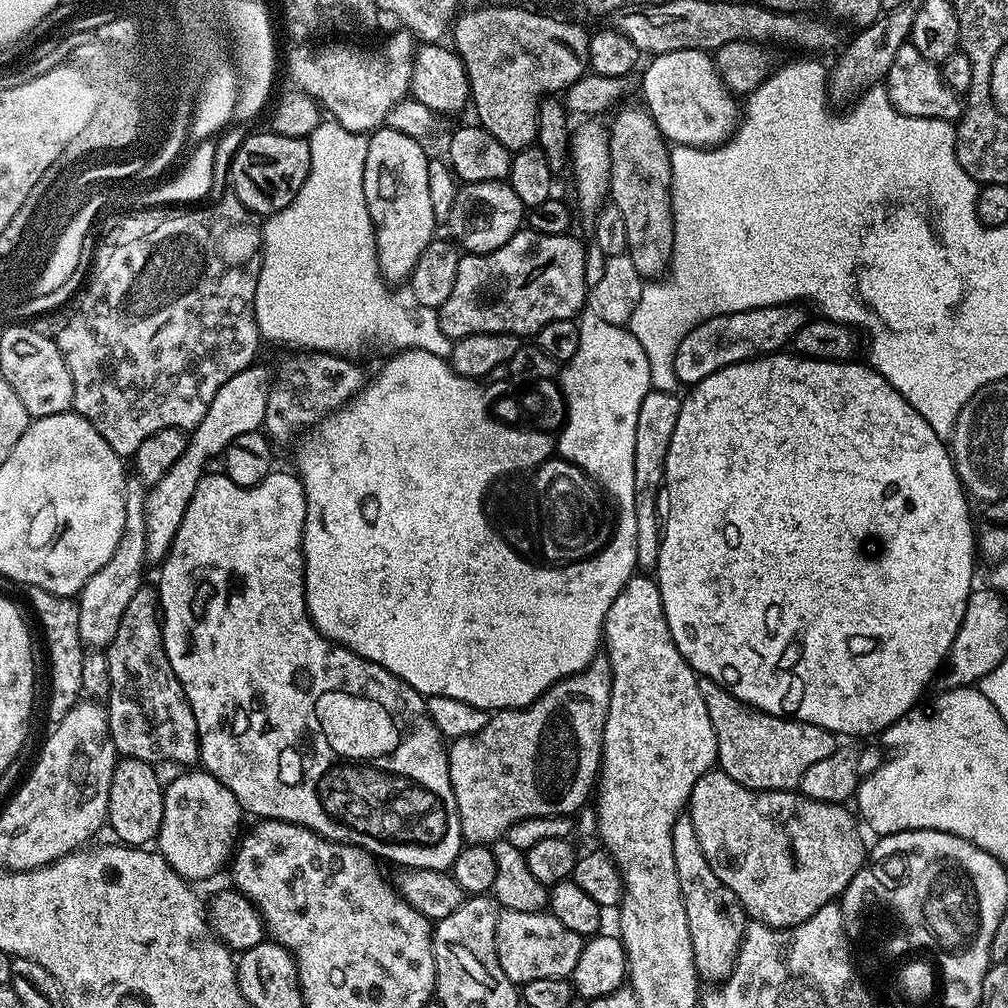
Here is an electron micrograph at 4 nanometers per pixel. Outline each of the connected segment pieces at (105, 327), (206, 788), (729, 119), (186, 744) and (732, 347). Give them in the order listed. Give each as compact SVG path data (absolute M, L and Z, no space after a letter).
M225 194L220 200L209 203L202 210L202 216L176 215L176 220L164 220L164 224L160 224L160 228L156 228L152 236L144 236L144 240L136 240L136 244L124 244L124 248L116 248L112 256L104 256L104 260L100 260L100 268L90 268L87 273L88 285L42 325L43 331L55 340L70 370L70 378L74 382L72 408L76 415L86 418L86 422L90 422L90 426L94 426L94 430L98 430L98 434L106 438L106 442L121 458L135 457L138 446L142 446L142 442L146 442L150 434L158 434L158 430L196 428L198 422L206 418L206 410L210 410L214 394L218 394L218 390L222 390L222 386L229 378L234 378L234 374L246 370L258 360L256 351L259 350L260 344L262 345L262 337L256 325L254 298L262 259L261 225L235 194Z
M199 771L183 772L178 780L165 787L163 822L158 837L160 854L189 882L214 875L227 858L229 861L240 822L239 797L210 772Z
M674 50L670 54L653 56L647 62L649 64L644 72L643 103L665 140L676 146L707 148L723 143L736 131L738 104L732 101L735 99L721 83L713 57L709 53L698 50Z
M142 586L134 598L130 598L130 606L126 606L122 622L118 622L118 634L114 634L114 638L106 645L106 651L110 662L110 690L106 697L108 731L112 733L117 753L133 760L173 760L183 766L188 766L192 759L195 761L198 756L196 719L164 649L162 616L158 611L158 592L155 587Z
M781 306L778 308L755 308L745 312L735 312L725 316L715 316L706 322L702 322L678 346L674 354L671 375L677 376L685 386L696 384L702 378L714 374L731 364L743 364L746 360L755 360L773 354L780 354L791 345L794 334L806 322L806 316L799 312L796 306Z

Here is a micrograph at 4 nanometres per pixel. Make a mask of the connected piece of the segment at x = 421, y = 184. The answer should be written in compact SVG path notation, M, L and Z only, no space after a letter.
M387 126L376 129L367 137L367 141L364 193L376 235L380 274L388 282L407 281L437 235L438 221L433 203L430 202L427 182L430 156L424 153L425 145L421 141L406 138L406 134Z

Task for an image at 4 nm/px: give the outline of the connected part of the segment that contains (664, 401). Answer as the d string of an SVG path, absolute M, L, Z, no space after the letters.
M650 390L642 398L642 406L638 410L638 426L634 430L634 482L636 483L636 521L638 534L636 535L636 563L641 569L652 570L656 567L656 559L660 553L660 537L662 535L662 520L656 517L656 488L664 483L664 463L666 454L670 450L670 438L674 438L674 426L678 426L680 413L679 395L664 390Z

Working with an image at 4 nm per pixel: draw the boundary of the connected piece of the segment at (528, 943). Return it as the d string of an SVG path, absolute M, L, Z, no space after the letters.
M504 910L499 913L496 922L496 952L497 960L506 978L512 984L523 986L534 982L538 978L568 978L571 977L578 964L579 956L586 943L585 937L574 934L574 930L566 930L558 918L554 918L551 911L520 912L524 910Z

